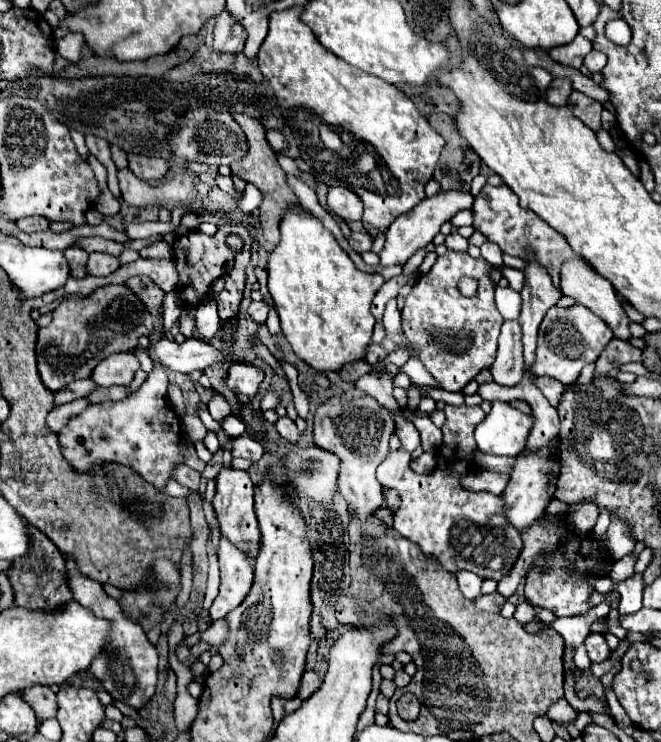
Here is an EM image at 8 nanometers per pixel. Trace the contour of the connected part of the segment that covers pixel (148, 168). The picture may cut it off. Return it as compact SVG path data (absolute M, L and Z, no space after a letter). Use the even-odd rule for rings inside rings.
M128 153L128 169L144 181L156 181L168 173L168 163L160 157Z

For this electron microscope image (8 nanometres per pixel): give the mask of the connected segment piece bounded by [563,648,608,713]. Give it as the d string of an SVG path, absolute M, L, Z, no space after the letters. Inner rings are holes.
M565 648L563 655L563 666L565 670L564 698L578 713L606 713L608 710L607 703L601 701L597 697L589 696L585 699L577 697L574 691L574 672L577 670L573 661L574 652L575 650L572 648Z

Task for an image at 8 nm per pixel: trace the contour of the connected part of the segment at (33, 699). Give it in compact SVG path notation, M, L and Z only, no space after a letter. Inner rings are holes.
M32 685L32 687L20 689L18 693L36 711L36 717L40 721L56 717L58 705L56 705L56 695L52 693L50 687L46 687L46 685Z

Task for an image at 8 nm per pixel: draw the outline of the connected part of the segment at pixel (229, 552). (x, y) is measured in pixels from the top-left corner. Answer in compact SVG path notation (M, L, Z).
M220 539L218 563L222 583L218 597L210 607L212 621L224 619L232 609L236 609L246 599L246 593L250 593L254 577L254 569L246 563L246 555L238 553L238 549L226 539Z

